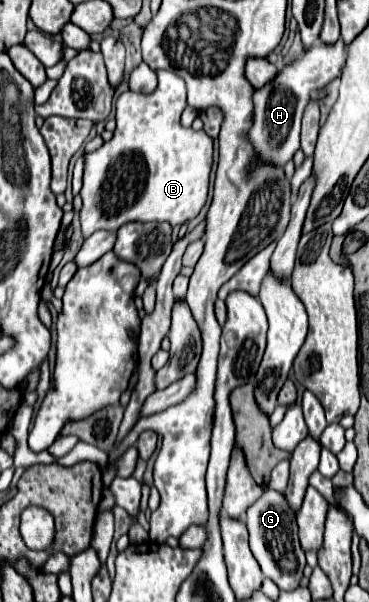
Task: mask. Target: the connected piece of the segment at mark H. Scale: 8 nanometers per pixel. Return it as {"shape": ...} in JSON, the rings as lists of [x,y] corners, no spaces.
{"shape":[[[342,39],[332,45],[318,41],[300,59],[282,67],[272,83],[254,91],[254,127],[250,131],[250,139],[254,139],[254,147],[258,147],[258,155],[262,159],[286,165],[286,161],[294,157],[300,147],[300,125],[306,105],[316,91],[324,89],[332,79],[342,75],[346,55],[348,47]]]}

